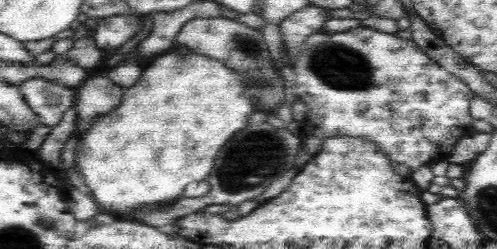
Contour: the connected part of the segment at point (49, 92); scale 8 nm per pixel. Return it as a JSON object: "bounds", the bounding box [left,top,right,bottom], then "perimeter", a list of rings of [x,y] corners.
{"bounds":[18,76,77,127],"perimeter":[[[40,76],[18,84],[25,102],[37,115],[40,125],[56,127],[63,115],[75,107],[77,91]]]}

